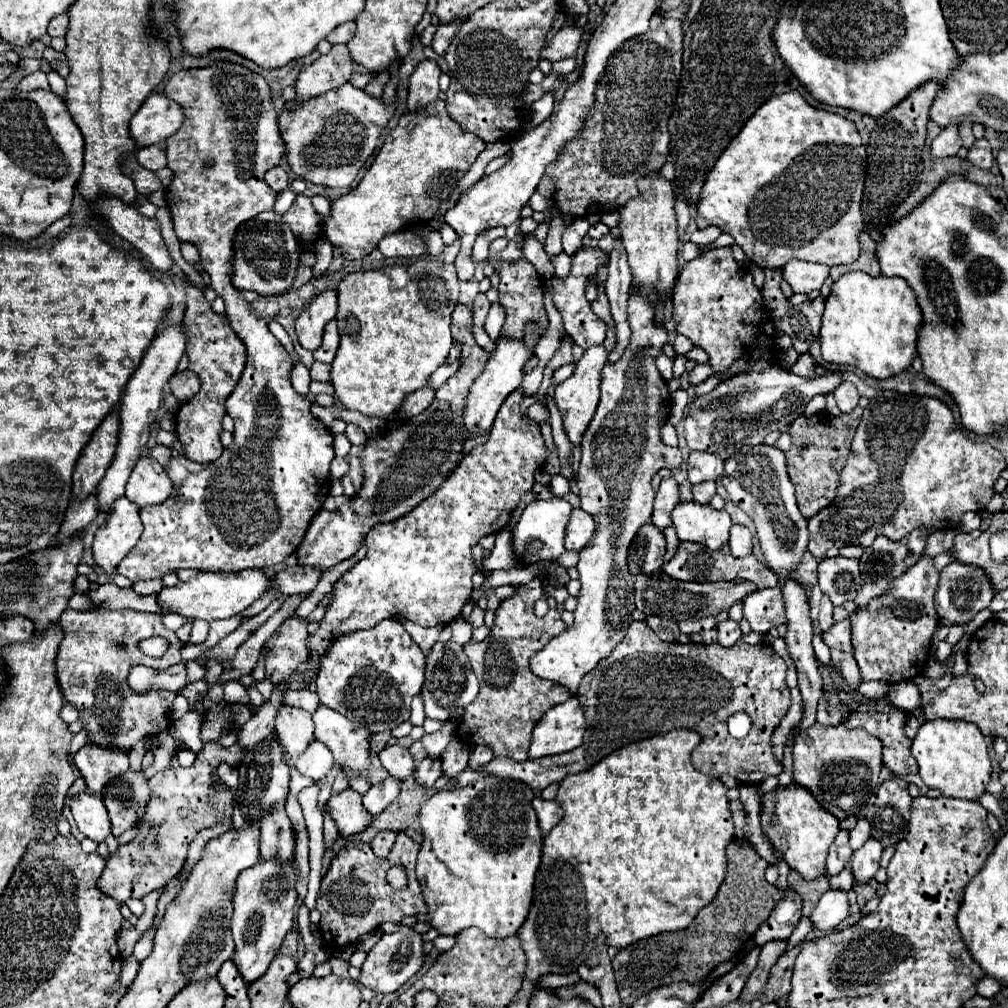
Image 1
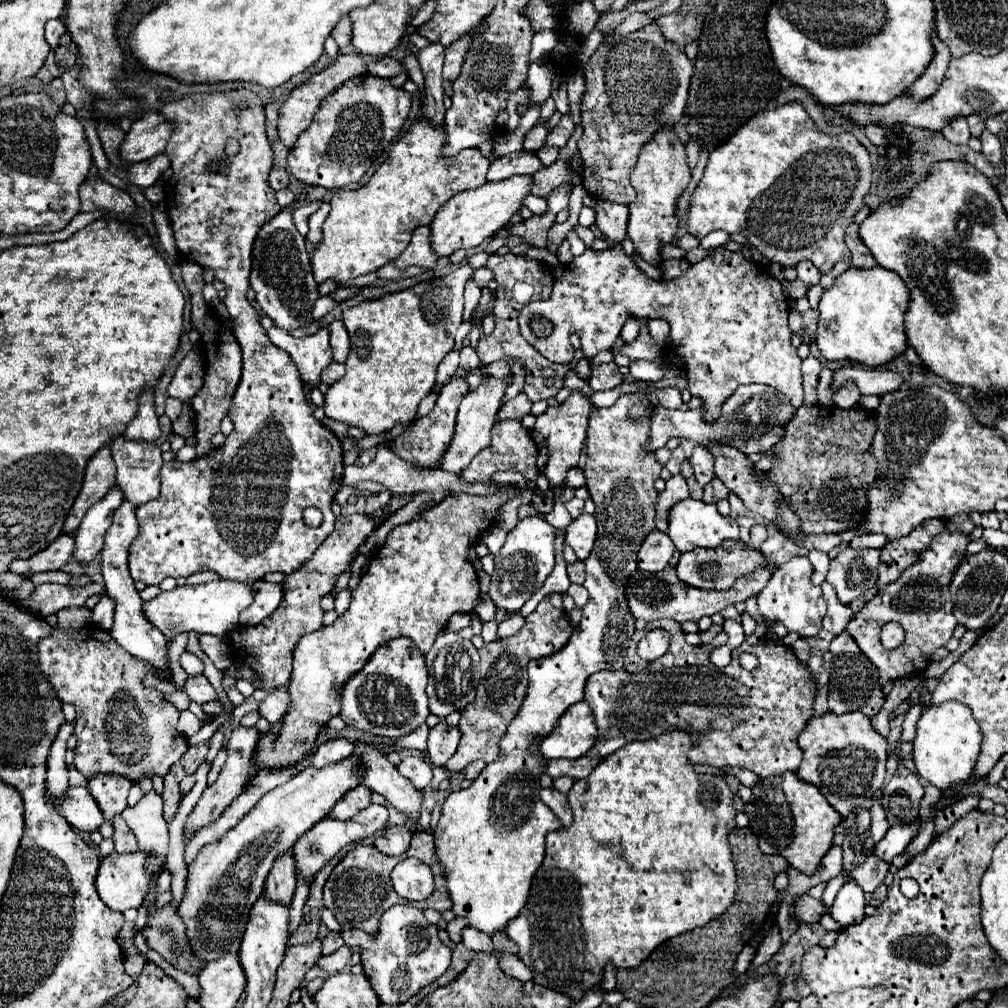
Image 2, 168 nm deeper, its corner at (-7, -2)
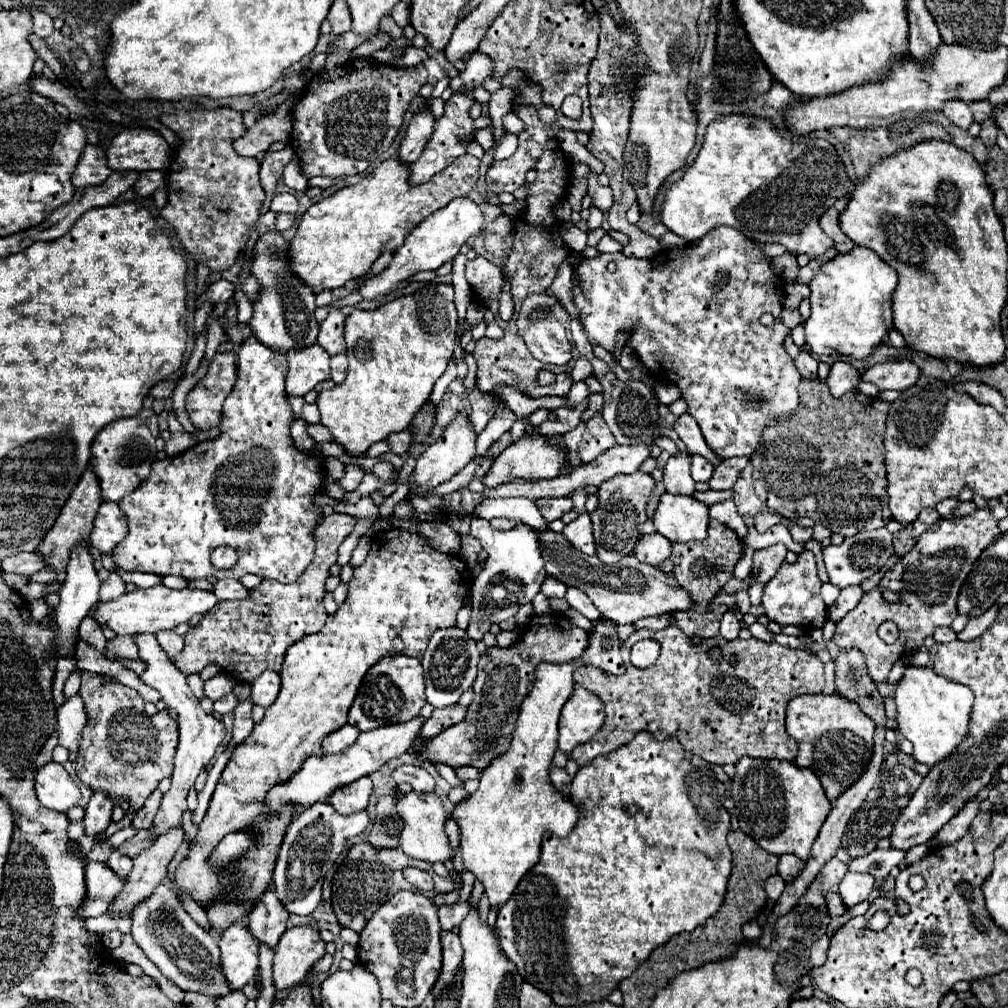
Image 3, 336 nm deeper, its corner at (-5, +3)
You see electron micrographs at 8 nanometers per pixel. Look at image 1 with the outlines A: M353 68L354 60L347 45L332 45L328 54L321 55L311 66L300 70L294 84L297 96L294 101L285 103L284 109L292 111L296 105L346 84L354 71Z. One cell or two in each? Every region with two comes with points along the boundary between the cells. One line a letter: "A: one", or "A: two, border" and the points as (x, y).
A: one

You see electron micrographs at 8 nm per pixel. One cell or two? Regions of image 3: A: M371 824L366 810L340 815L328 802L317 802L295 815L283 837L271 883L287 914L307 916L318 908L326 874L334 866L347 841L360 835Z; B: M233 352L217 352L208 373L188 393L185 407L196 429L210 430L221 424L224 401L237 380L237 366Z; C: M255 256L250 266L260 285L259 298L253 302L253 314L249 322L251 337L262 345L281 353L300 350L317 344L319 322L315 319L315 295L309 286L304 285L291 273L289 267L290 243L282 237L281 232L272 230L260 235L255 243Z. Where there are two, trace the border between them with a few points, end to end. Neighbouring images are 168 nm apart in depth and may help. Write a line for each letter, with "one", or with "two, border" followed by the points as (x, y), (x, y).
A: one
B: one
C: one

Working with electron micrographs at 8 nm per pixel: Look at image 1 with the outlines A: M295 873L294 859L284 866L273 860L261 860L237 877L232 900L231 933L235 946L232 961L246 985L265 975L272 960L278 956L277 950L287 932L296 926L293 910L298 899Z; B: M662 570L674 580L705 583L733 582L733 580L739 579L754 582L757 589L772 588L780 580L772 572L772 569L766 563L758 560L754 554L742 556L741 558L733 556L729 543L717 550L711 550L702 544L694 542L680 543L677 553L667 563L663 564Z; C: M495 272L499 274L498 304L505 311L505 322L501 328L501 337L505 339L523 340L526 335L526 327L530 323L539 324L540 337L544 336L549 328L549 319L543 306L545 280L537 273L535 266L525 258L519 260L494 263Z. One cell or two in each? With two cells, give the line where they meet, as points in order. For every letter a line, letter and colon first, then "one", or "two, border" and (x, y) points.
A: one
B: one
C: one

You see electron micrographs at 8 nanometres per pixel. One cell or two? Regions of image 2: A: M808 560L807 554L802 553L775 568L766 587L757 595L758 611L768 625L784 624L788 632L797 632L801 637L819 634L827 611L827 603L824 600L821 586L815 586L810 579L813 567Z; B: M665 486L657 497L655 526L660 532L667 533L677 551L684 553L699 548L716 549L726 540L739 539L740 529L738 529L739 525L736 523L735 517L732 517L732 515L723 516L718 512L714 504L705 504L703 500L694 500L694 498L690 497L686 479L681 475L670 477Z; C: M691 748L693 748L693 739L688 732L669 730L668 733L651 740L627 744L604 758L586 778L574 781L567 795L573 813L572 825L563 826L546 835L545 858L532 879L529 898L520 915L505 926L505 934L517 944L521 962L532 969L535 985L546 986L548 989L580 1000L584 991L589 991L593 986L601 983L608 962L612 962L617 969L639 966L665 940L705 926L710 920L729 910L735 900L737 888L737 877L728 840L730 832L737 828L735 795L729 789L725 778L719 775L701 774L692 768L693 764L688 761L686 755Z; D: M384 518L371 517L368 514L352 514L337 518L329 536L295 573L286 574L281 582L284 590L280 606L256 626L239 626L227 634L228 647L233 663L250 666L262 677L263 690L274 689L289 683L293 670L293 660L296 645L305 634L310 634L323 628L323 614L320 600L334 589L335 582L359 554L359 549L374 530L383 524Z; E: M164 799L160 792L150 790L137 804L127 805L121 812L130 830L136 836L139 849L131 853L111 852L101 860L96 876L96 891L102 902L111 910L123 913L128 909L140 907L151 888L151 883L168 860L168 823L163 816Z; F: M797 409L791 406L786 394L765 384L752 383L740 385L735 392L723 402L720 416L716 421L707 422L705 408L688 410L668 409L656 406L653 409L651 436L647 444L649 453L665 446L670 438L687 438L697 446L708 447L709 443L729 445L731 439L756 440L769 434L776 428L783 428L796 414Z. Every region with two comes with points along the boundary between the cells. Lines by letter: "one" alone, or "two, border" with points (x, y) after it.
A: one
B: two, border (689, 497), (678, 501), (667, 512), (667, 532)
C: one
D: one
E: two, border (138, 849), (147, 852), (152, 857), (146, 866), (155, 874)
F: one

